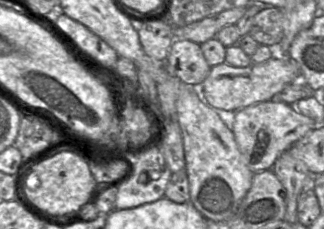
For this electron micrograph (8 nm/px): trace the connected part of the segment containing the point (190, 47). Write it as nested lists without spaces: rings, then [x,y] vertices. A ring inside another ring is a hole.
[[[174,40],[166,59],[167,71],[186,84],[199,86],[211,69],[200,45],[190,40]]]

